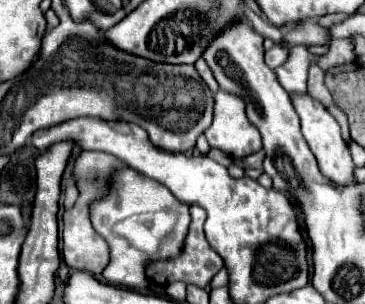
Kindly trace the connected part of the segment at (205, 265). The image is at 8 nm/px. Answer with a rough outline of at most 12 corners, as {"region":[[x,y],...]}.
{"region":[[190,206],[192,222],[180,256],[156,260],[156,284],[182,280],[204,288],[224,266],[204,236],[206,212]]}

